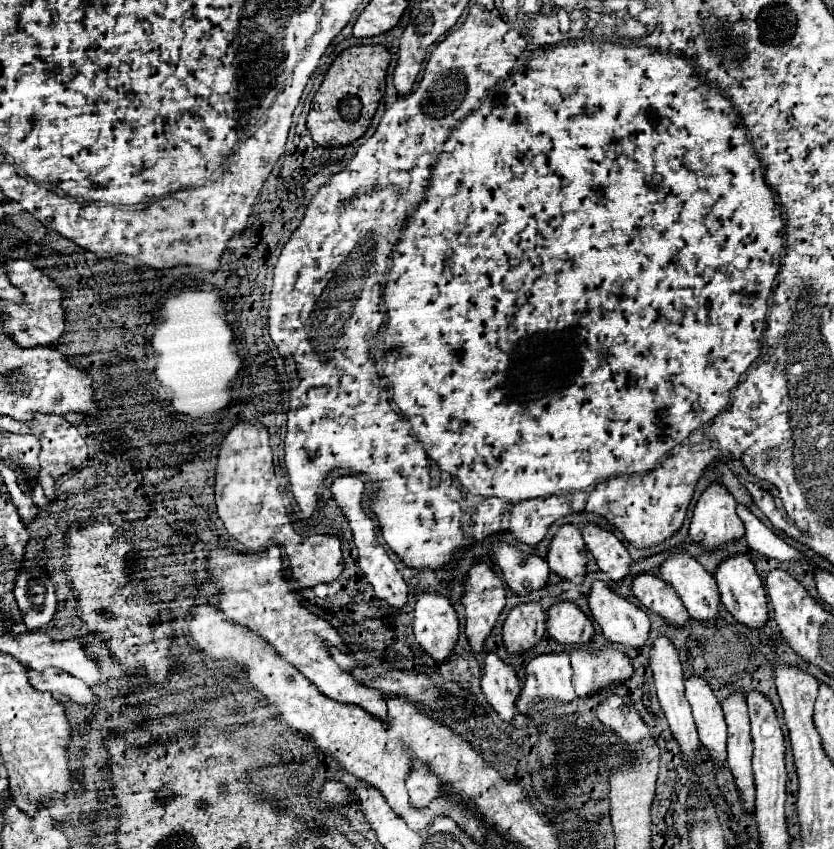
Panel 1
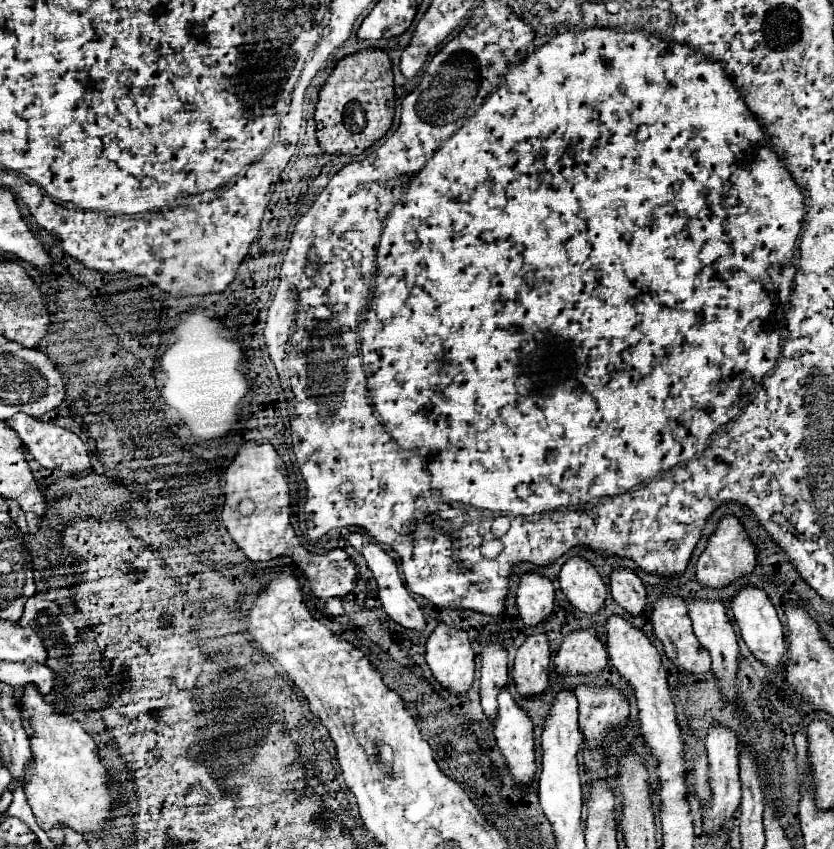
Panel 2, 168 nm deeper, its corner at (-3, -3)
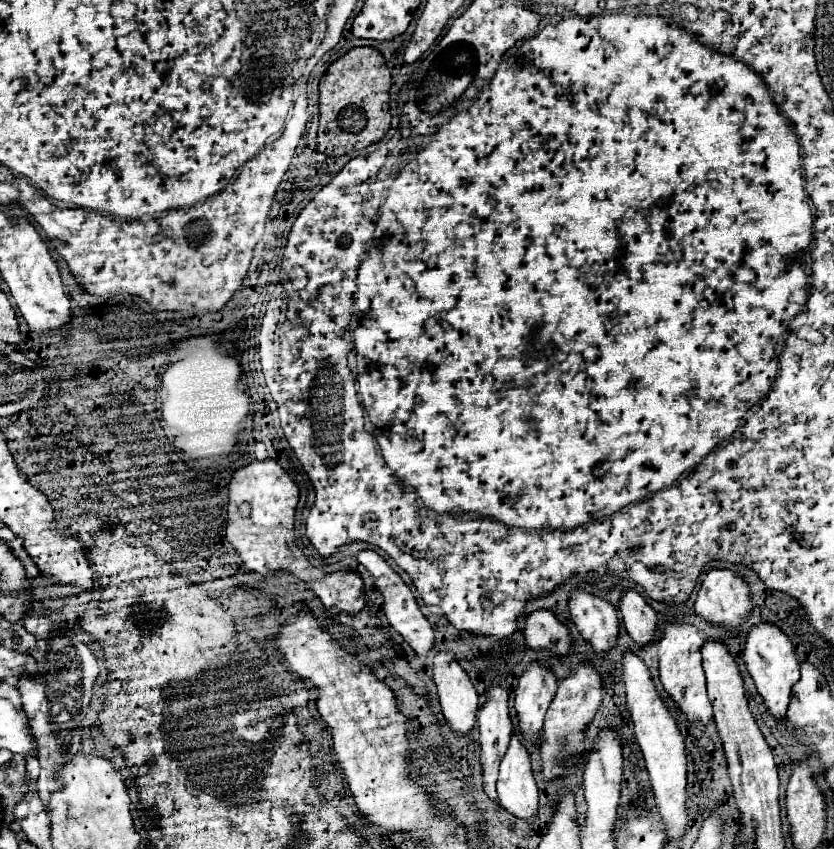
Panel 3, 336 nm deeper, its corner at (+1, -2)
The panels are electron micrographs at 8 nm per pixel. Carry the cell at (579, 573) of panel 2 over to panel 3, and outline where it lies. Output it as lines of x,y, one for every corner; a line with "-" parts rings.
580,587
570,593
568,607
582,639
592,643
598,653
606,653
618,635
616,607
594,593
586,593

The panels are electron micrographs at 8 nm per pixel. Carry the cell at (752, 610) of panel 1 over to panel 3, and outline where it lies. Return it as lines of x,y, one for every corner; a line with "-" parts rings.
760,621
760,623
756,623
750,629
750,633
746,637
746,643
744,643
744,661
746,661
750,677
754,679
754,685
758,689
758,693
764,697
766,707
770,709
770,713
774,717
782,719
786,715
786,701
790,701
790,689
800,679
798,659
794,655
792,641
774,623

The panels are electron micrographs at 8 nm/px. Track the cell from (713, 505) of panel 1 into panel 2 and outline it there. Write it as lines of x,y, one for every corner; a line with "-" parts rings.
726,516
720,520
718,530
708,540
706,550
698,558
696,564
696,580
706,588
726,588
734,580
750,574
756,566
756,552
752,542
746,536
746,530
742,528
740,520
736,516

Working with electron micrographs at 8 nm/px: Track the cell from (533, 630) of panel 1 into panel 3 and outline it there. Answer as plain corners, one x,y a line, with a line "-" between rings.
530,661
524,673
520,675
518,689
514,691
514,709
518,713
520,731
530,739
538,739
538,731
542,729
546,707
556,691
556,677
554,673
544,667
540,661

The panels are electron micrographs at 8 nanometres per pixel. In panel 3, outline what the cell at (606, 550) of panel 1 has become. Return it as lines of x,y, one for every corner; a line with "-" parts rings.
624,589
618,611
624,619
624,627
628,635
638,643
646,645
654,639
654,629
656,629
656,611
644,601
644,597
636,589

